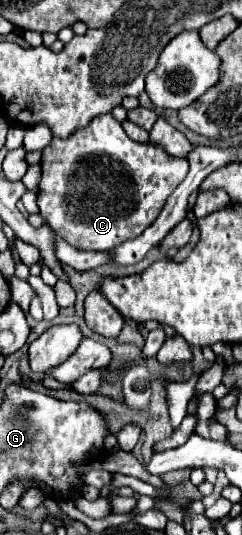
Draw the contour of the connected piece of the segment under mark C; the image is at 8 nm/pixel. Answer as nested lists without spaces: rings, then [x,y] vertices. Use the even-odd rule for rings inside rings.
[[[100,114],[84,128],[76,128],[68,138],[54,138],[42,150],[42,180],[38,186],[38,208],[50,228],[78,250],[110,250],[140,236],[162,210],[174,188],[186,178],[188,160],[170,156],[162,146],[140,144],[126,136],[112,114]]]

